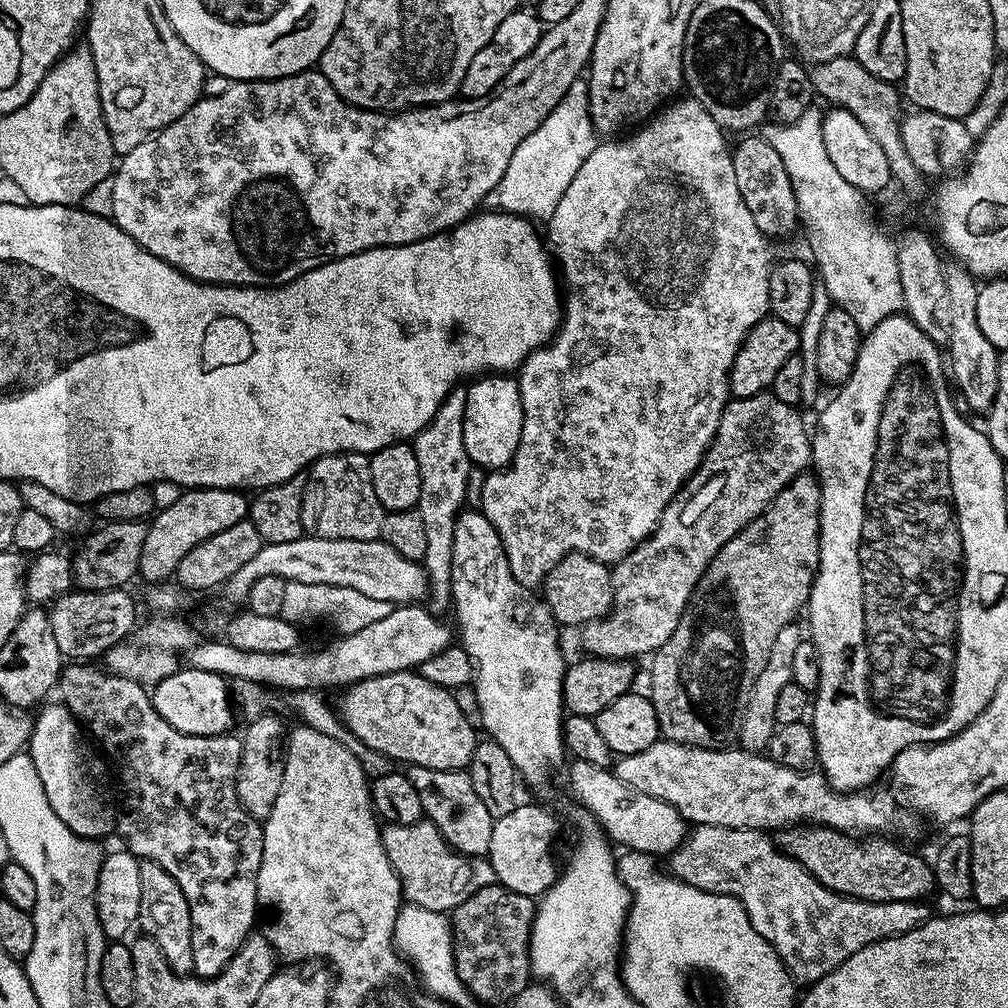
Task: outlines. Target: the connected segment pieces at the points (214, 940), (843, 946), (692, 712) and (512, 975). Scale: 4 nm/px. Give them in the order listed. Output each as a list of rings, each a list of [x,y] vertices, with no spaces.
[[[72,662],[69,665],[69,668],[67,665],[60,674],[58,693],[60,692],[61,697],[59,696],[59,699],[62,701],[64,707],[68,709],[69,714],[75,718],[81,729],[95,741],[99,751],[110,761],[111,767],[114,769],[115,779],[118,781],[119,791],[120,788],[124,791],[124,808],[122,804],[122,811],[118,816],[118,833],[120,832],[121,838],[124,839],[123,847],[140,860],[149,860],[158,866],[162,866],[162,870],[166,870],[166,874],[170,874],[178,882],[178,886],[182,886],[182,894],[186,894],[186,902],[190,906],[190,918],[192,919],[192,945],[194,946],[194,966],[192,967],[192,972],[201,978],[216,976],[232,961],[236,956],[237,950],[248,939],[250,933],[253,931],[252,923],[255,922],[256,916],[258,920],[256,879],[258,878],[260,863],[262,862],[264,829],[261,821],[252,817],[240,805],[239,800],[236,798],[236,771],[238,770],[238,762],[240,761],[241,737],[239,735],[232,736],[233,734],[191,736],[190,734],[180,733],[173,726],[168,725],[155,712],[155,708],[150,699],[149,689],[145,685],[134,682],[130,678],[115,676],[113,672],[107,671],[100,666],[91,668],[93,665],[88,662]]]
[[[695,825],[685,835],[684,841],[671,852],[670,860],[671,875],[677,880],[698,890],[735,896],[740,900],[750,918],[750,926],[754,926],[754,930],[758,930],[758,934],[762,934],[762,938],[766,938],[766,942],[774,946],[793,980],[800,986],[816,984],[826,974],[842,966],[842,962],[846,962],[846,958],[850,958],[858,950],[879,940],[906,934],[930,918],[930,911],[928,912],[927,903],[924,902],[856,900],[853,896],[842,896],[839,892],[830,890],[822,882],[818,882],[818,878],[811,876],[797,860],[781,852],[771,835],[754,828]]]
[[[805,470],[799,476],[795,476],[774,497],[762,515],[751,520],[738,534],[734,534],[734,538],[730,538],[730,542],[726,542],[726,546],[722,546],[722,550],[718,550],[718,554],[714,554],[710,566],[706,566],[698,586],[694,586],[692,597],[688,599],[688,604],[684,607],[684,613],[674,634],[670,634],[670,638],[666,638],[664,645],[657,648],[651,657],[653,660],[650,699],[658,714],[658,726],[663,739],[672,740],[675,744],[685,744],[691,748],[726,748],[737,739],[740,731],[740,719],[744,713],[744,702],[750,698],[750,690],[754,686],[758,674],[762,674],[762,666],[766,666],[766,658],[770,658],[770,650],[774,650],[774,638],[778,638],[778,630],[782,630],[782,626],[793,623],[797,619],[795,616],[799,612],[805,611],[812,593],[812,583],[816,581],[816,571],[819,565],[820,481],[811,471]]]
[[[495,883],[470,894],[462,906],[452,909],[450,923],[456,973],[481,1005],[511,1005],[522,990],[530,987],[528,976],[533,975],[530,945],[537,907],[533,897],[514,894],[514,890]]]

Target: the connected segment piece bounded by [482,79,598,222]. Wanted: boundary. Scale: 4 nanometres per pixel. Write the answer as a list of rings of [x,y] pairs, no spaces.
[[[583,79],[575,80],[566,90],[562,102],[550,110],[550,114],[514,150],[514,158],[510,158],[510,166],[506,166],[506,174],[490,190],[490,194],[485,196],[482,204],[485,209],[495,210],[497,212],[508,212],[511,216],[523,216],[531,218],[536,222],[547,221],[548,217],[554,214],[554,206],[562,202],[562,194],[566,194],[566,186],[574,182],[574,174],[578,174],[578,169],[582,167],[582,162],[590,158],[590,154],[596,148],[598,143],[598,133],[596,127],[592,124],[592,115],[590,114],[590,102],[588,101],[588,85]]]

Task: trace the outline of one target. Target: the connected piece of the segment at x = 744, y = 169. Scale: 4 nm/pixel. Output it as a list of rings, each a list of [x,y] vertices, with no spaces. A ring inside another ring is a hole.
[[[748,134],[741,140],[744,141],[737,148],[735,145],[731,154],[734,178],[738,182],[742,202],[746,202],[746,210],[750,210],[754,222],[758,222],[758,230],[762,230],[765,236],[775,238],[790,235],[798,228],[798,213],[792,179],[790,174],[786,174],[786,166],[782,166],[778,150],[774,150],[774,146],[770,146],[770,142],[766,142],[760,134]]]

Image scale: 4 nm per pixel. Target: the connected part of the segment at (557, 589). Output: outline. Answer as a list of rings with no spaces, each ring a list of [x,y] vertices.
[[[571,552],[569,556],[561,558],[544,577],[542,599],[548,605],[557,625],[583,626],[592,620],[603,620],[608,615],[608,611],[612,609],[612,574],[609,565],[602,563],[601,560],[595,560],[593,556],[587,556],[581,552]]]

